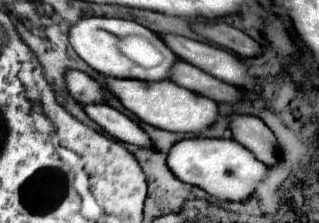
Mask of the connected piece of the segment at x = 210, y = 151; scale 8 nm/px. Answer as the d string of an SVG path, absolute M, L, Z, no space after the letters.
M218 138L180 140L170 148L168 166L182 182L202 188L206 194L220 202L246 202L256 194L260 182L268 172L268 168L260 160L256 160L256 156L242 144L238 144L236 140Z

